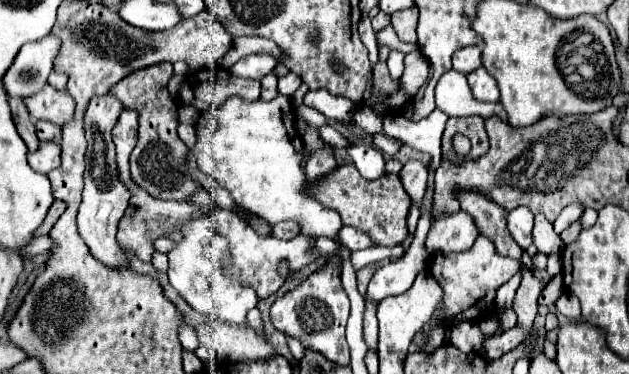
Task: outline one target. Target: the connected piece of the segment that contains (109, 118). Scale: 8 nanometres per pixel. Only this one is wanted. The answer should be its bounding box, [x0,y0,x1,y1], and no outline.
[78,100,132,268]

